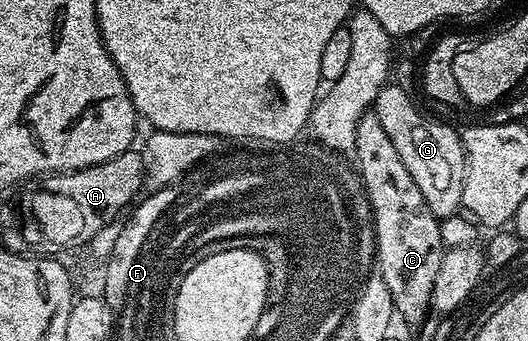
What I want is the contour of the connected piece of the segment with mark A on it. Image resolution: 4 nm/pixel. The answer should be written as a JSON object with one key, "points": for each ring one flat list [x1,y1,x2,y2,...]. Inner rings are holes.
{"points":[[134,149,125,151,115,159,82,171,58,173,58,191,66,191,66,195,70,195,70,211,74,211,74,219,82,215,82,239,88,244,96,240,106,223,112,222,126,206,129,208,139,198,138,190,144,187,144,159,136,152]]}

